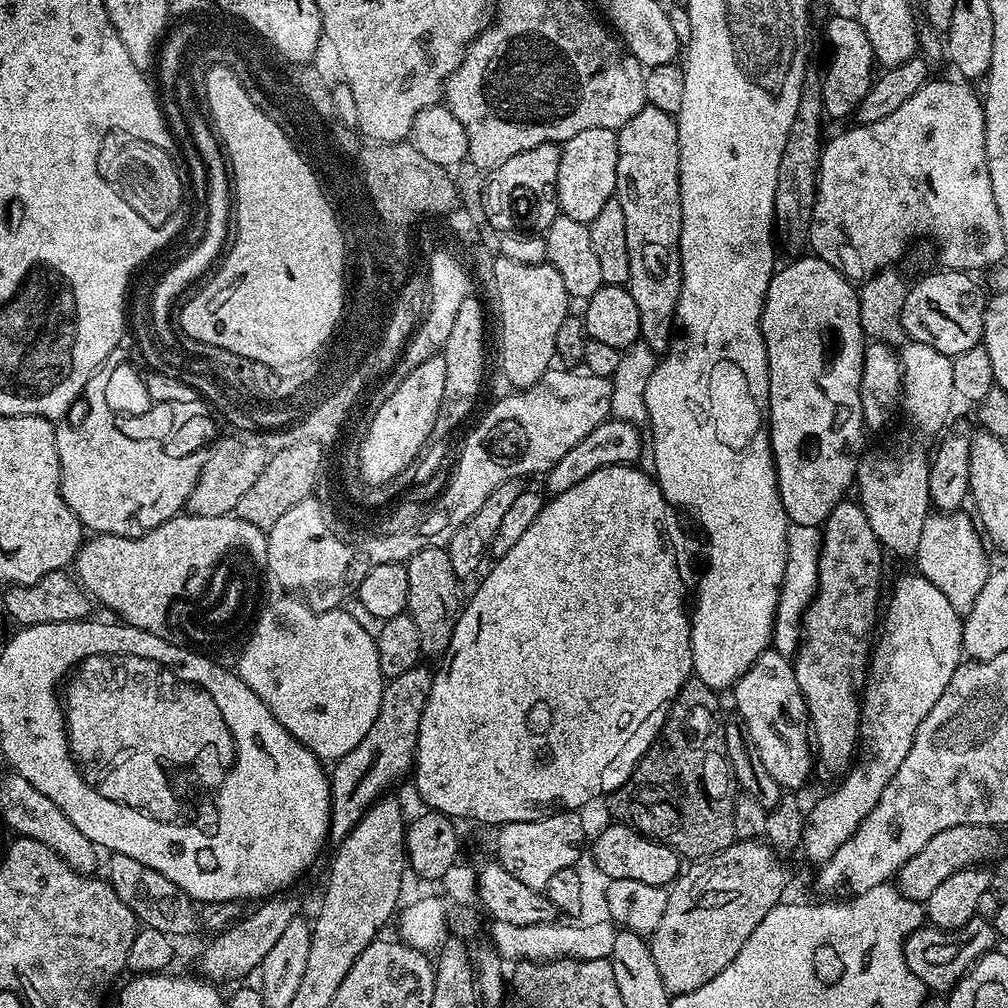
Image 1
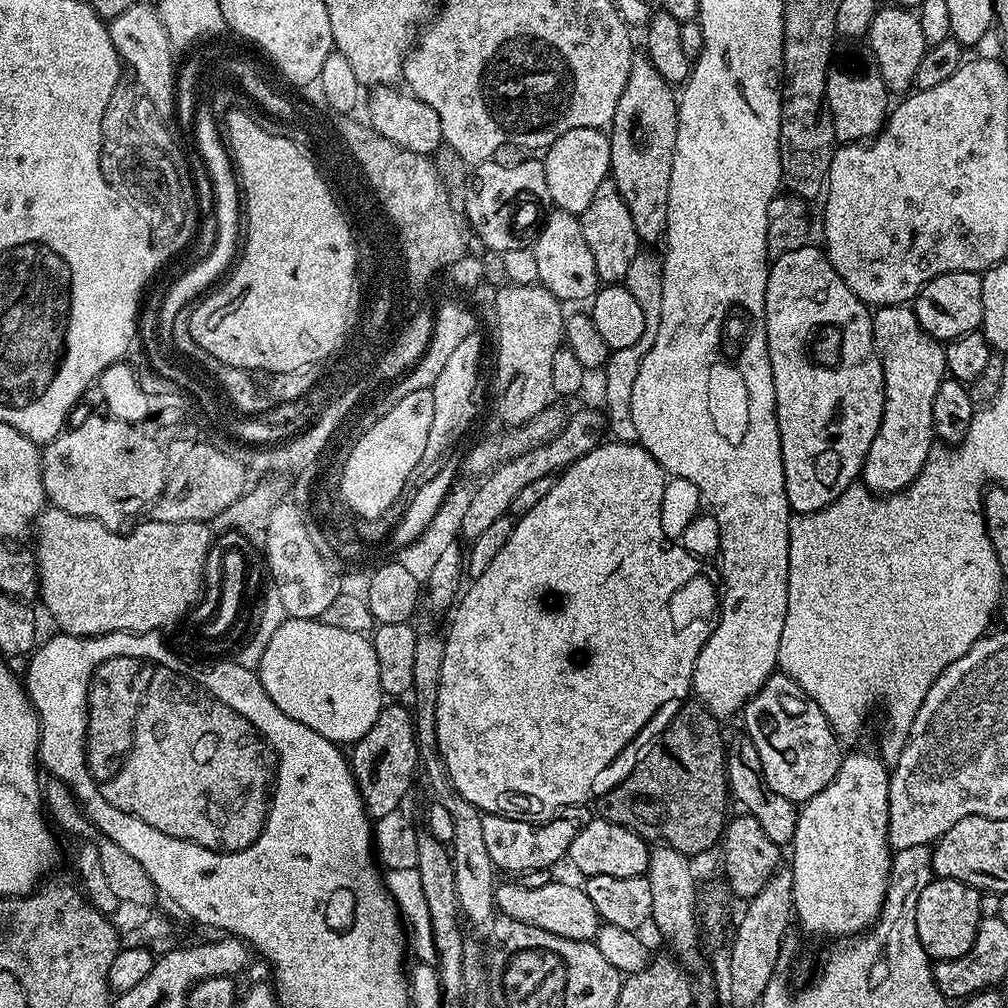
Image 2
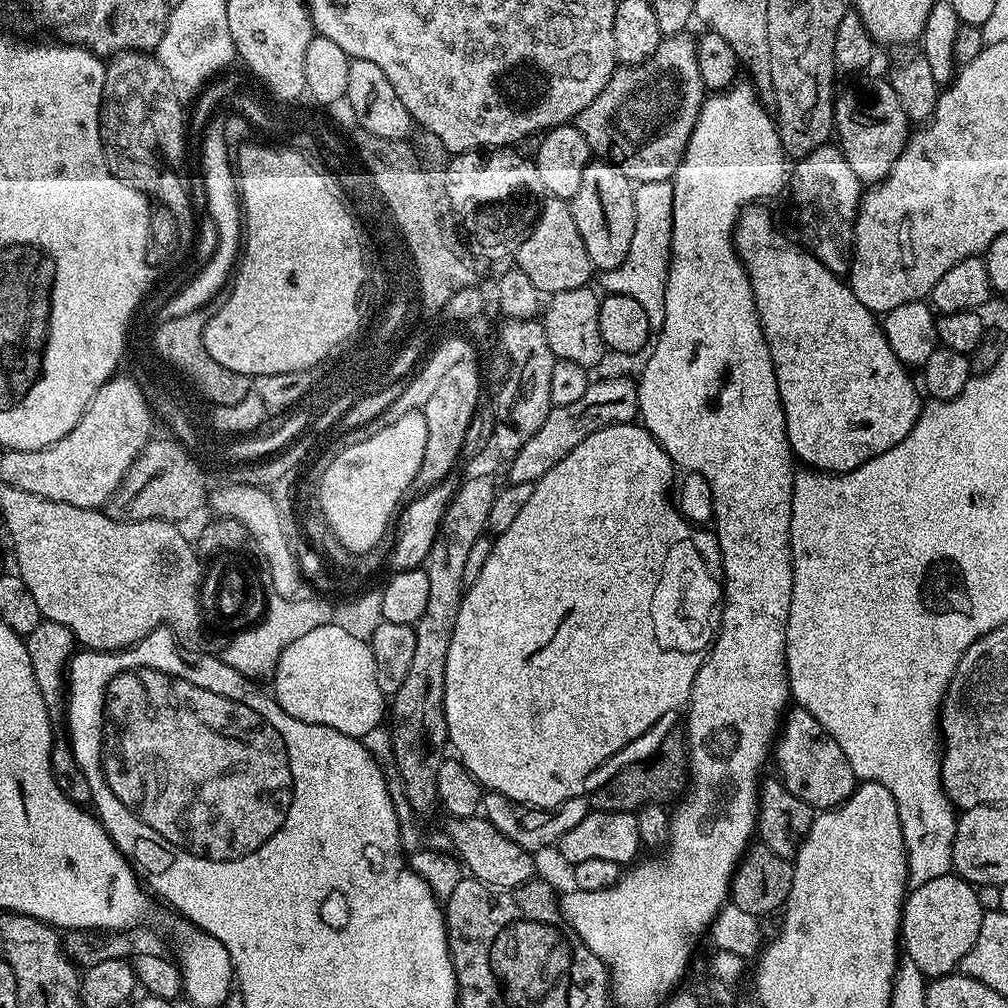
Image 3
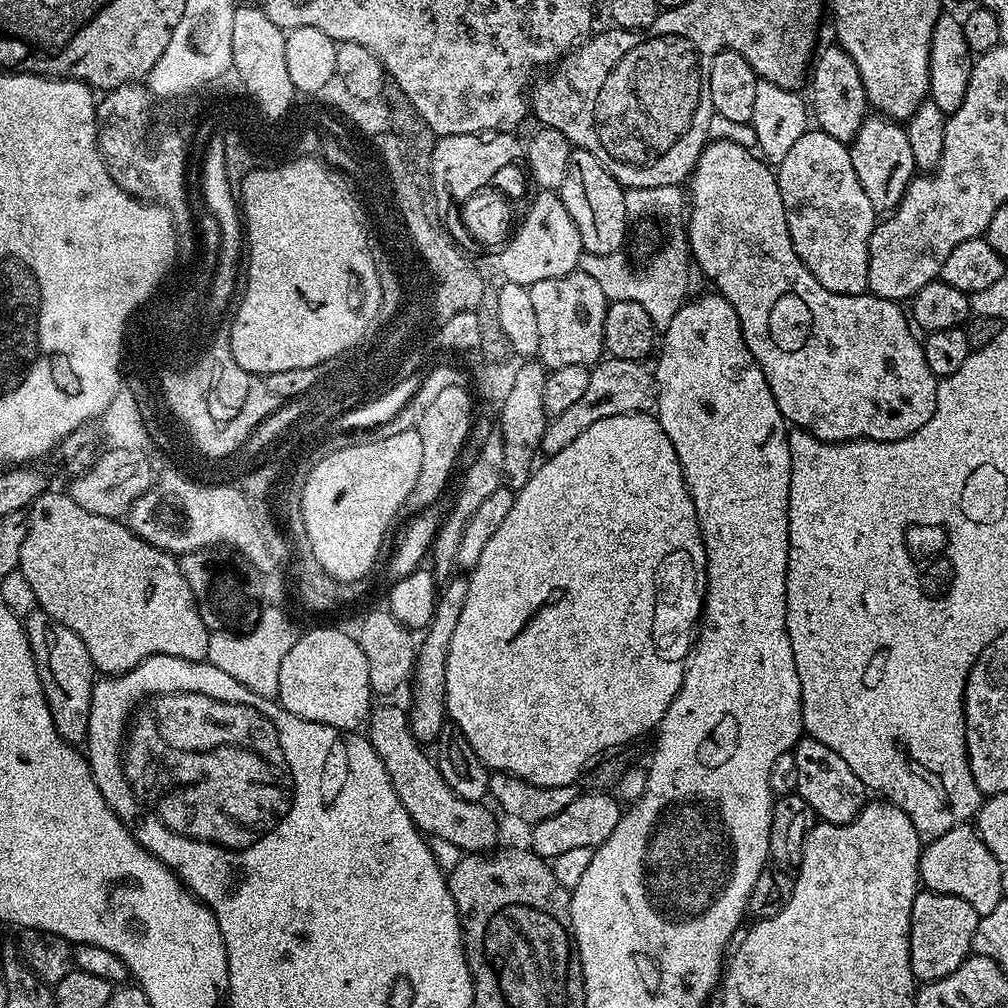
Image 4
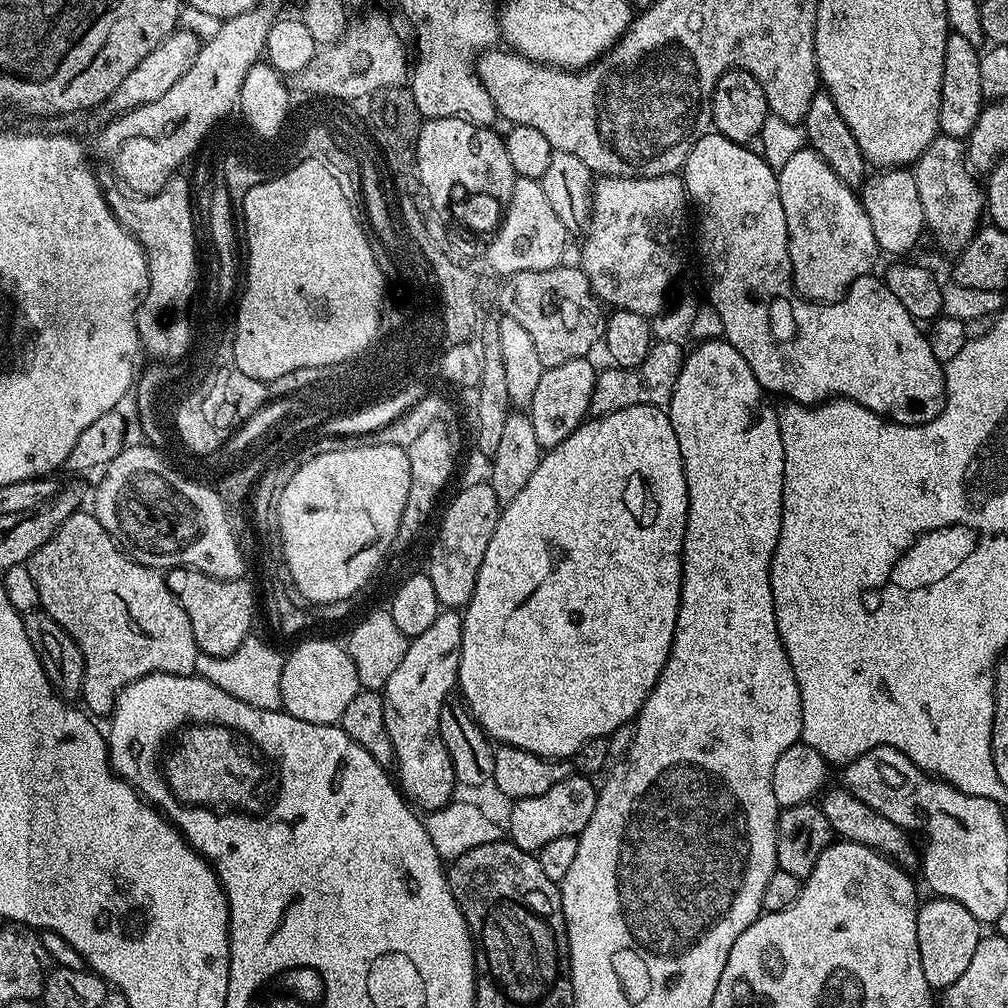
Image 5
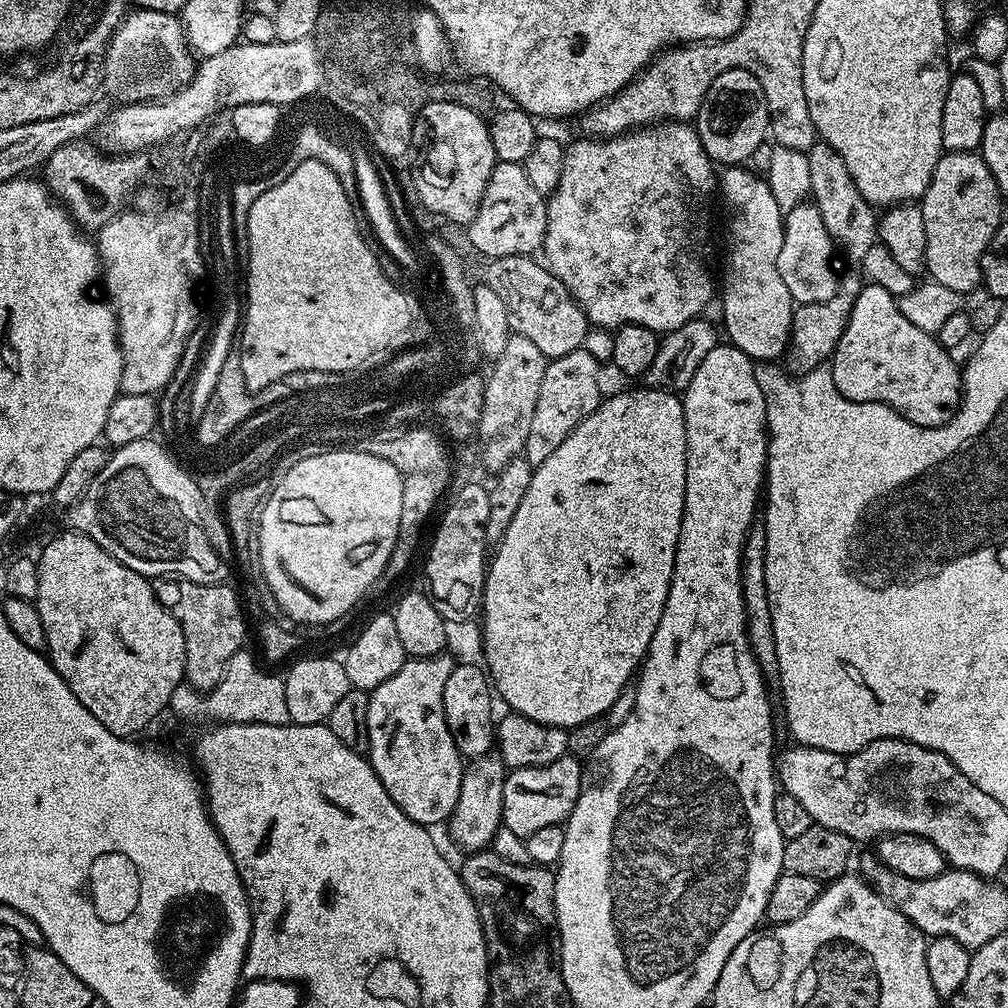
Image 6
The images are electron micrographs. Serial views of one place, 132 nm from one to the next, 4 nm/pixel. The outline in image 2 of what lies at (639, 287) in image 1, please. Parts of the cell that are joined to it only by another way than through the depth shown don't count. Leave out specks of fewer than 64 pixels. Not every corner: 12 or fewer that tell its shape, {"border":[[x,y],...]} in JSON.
{"border":[[633,55],[608,141],[642,242],[668,231],[678,96]]}

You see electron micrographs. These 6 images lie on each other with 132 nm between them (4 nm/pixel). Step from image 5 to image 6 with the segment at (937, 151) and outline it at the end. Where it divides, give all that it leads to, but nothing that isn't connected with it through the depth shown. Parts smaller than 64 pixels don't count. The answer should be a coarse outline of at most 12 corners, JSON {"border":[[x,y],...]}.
{"border":[[979,151],[944,152],[918,201],[924,266],[961,294],[1005,201]]}

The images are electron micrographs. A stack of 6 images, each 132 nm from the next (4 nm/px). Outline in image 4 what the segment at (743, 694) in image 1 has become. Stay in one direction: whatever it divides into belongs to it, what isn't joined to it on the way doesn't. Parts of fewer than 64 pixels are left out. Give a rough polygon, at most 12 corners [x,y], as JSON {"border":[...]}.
{"border":[[826,742],[794,749],[795,795],[826,824],[864,809],[862,778]]}

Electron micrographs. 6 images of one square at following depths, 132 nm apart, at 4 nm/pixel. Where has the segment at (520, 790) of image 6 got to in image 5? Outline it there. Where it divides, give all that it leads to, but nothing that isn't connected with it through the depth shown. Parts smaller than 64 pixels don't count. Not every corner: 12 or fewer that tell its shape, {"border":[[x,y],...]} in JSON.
{"border":[[573,774],[546,794],[515,801],[511,843],[536,854],[579,836],[598,795]]}

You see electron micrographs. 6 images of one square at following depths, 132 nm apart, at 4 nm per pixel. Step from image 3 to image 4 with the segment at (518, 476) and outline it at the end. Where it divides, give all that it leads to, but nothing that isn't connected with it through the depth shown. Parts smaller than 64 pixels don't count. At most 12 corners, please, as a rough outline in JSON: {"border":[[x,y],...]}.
{"border":[[601,359],[582,398],[549,419],[540,452],[570,446],[602,418],[645,411],[654,372]]}

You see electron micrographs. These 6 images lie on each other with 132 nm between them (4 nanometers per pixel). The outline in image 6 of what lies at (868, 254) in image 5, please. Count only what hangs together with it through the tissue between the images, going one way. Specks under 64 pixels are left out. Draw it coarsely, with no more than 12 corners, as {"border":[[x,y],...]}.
{"border":[[810,202],[785,215],[778,274],[797,305],[839,288],[836,246]]}

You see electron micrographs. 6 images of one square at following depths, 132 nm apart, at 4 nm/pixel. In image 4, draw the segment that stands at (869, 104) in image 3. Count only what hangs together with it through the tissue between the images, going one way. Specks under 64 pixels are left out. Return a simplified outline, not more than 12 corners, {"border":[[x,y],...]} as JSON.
{"border":[[869,115],[850,160],[877,214],[902,202],[918,169],[907,131]]}

